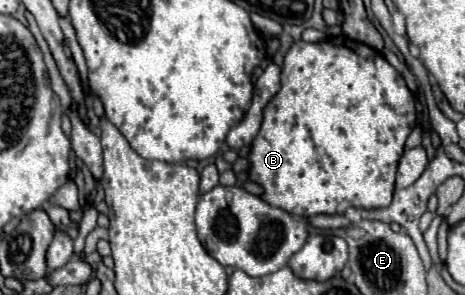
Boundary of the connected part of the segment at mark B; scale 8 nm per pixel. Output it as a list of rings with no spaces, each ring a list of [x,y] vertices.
[[[348,38],[322,40],[322,42],[298,40],[292,44],[292,48],[284,56],[284,64],[281,67],[280,92],[266,104],[260,132],[256,134],[256,140],[250,146],[248,178],[264,188],[260,198],[266,204],[284,208],[286,212],[292,212],[292,216],[296,216],[296,218],[308,218],[308,216],[316,216],[316,214],[344,214],[348,208],[362,208],[362,210],[364,208],[384,208],[384,204],[392,202],[396,164],[400,162],[400,156],[404,152],[404,142],[406,142],[408,134],[412,132],[414,122],[416,122],[416,110],[414,110],[412,92],[408,90],[404,78],[382,58],[382,54],[368,48],[366,44],[360,44],[360,42],[348,40]]]

